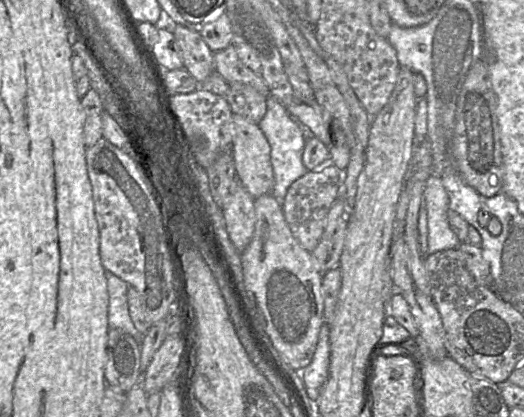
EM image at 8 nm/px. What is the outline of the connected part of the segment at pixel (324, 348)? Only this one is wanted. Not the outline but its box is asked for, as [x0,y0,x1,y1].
[302,322,330,401]

